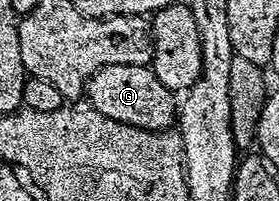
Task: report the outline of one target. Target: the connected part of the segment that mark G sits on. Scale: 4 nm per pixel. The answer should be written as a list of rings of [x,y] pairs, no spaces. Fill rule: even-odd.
[[[128,62],[103,66],[88,79],[87,98],[88,94],[88,105],[111,120],[144,130],[167,130],[174,125],[174,91],[168,90],[148,65]]]

